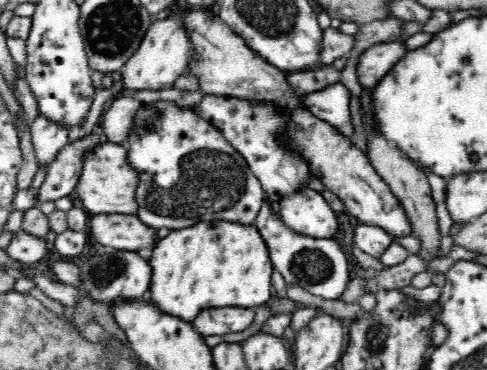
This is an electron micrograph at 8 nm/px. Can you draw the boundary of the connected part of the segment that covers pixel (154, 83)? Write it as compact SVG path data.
M157 18L145 34L144 40L138 50L120 68L122 89L132 92L152 92L152 90L170 90L174 82L182 76L186 68L189 48L187 48L186 35L182 34L182 27L174 21Z

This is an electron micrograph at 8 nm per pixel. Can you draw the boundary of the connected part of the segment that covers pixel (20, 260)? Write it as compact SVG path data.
M20 229L10 240L6 255L18 264L34 264L47 258L45 242L39 236L28 234Z

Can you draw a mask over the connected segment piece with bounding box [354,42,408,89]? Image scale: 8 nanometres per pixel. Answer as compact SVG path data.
M403 42L373 44L354 59L354 79L365 89L370 88L407 51Z

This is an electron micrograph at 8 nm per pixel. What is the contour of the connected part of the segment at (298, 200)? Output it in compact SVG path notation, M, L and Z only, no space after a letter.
M304 187L284 193L278 204L279 217L290 230L318 238L332 238L337 232L335 211L314 190Z

